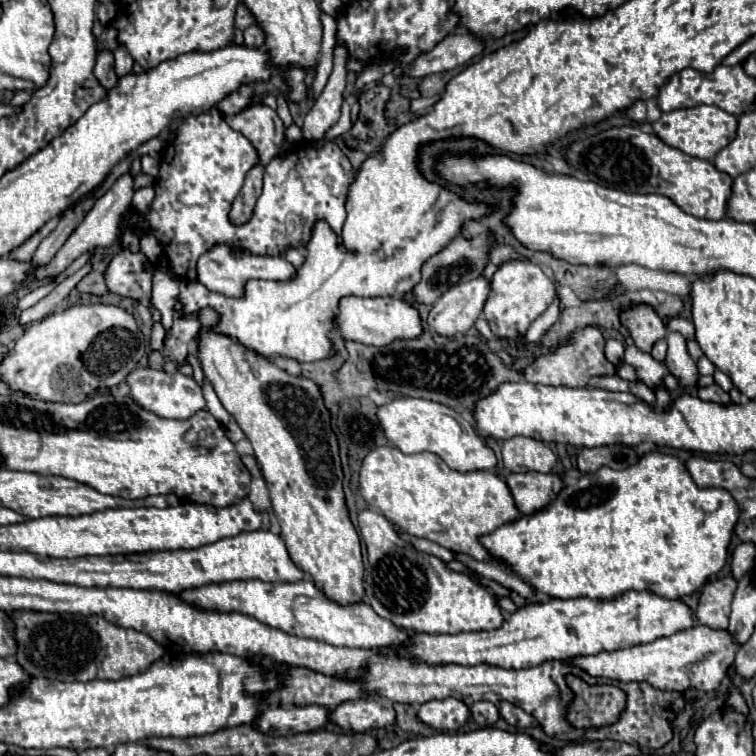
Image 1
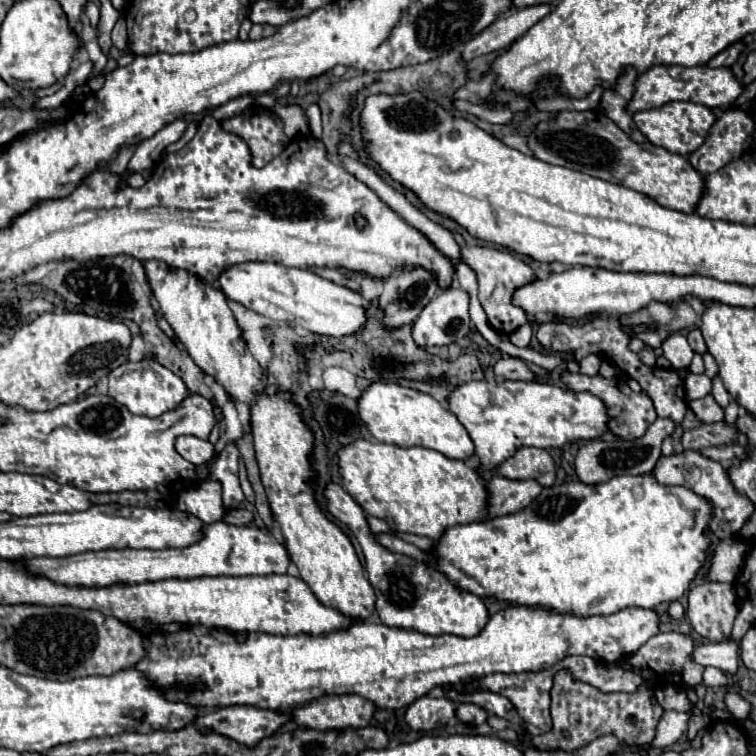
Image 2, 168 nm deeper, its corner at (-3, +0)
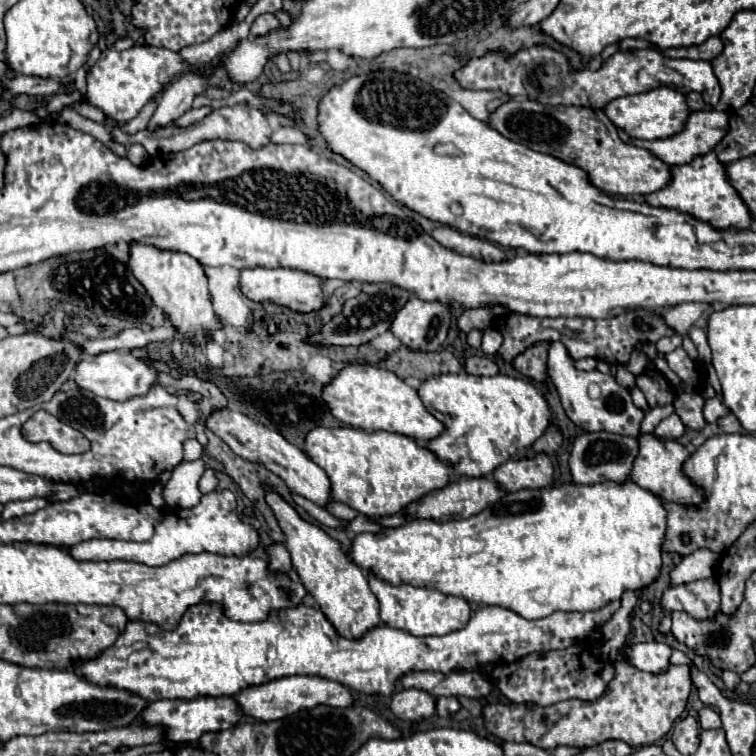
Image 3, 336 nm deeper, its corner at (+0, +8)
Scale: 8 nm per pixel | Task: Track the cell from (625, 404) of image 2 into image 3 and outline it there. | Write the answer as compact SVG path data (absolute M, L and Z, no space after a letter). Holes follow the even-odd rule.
M552 342L548 350L548 376L554 382L562 406L568 414L568 418L584 428L586 432L612 432L622 436L638 436L640 434L640 422L644 418L644 410L636 408L630 396L630 390L620 386L612 374L602 374L598 370L592 372L580 372L574 368L574 360L568 356L566 348L560 342ZM596 384L600 388L600 396L592 398L588 394L588 388Z

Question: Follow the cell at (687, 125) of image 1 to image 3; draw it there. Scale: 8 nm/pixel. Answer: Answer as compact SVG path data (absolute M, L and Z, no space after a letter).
M656 88L656 90L650 90L650 92L616 98L604 108L604 112L614 122L614 126L624 128L634 138L662 140L662 138L670 138L670 136L682 132L684 126L686 126L688 114L692 110L688 108L682 92L672 90L672 88Z

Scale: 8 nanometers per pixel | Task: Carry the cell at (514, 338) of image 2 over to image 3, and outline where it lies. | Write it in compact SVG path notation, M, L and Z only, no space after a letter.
M486 330L484 338L482 338L482 350L484 350L484 354L488 354L488 356L496 354L500 350L502 342L504 342L504 336L498 330Z

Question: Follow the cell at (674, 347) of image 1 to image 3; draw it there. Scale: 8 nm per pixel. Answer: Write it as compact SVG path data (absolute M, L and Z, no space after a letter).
M680 334L664 336L664 338L660 338L660 342L656 342L656 348L658 348L660 354L668 354L668 352L676 350L678 346L682 346L682 336Z

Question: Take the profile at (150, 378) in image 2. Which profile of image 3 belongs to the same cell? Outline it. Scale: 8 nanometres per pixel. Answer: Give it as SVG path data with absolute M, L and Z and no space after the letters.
M102 352L96 356L86 356L76 368L76 384L84 390L94 392L96 396L104 396L110 400L130 400L136 396L148 394L148 390L158 382L158 372L152 364L132 356L130 352Z

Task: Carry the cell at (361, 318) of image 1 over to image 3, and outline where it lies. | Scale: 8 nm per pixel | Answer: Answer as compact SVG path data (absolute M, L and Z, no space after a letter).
M242 268L240 270L240 290L246 298L254 302L272 302L278 306L286 306L292 312L318 312L326 306L328 294L324 292L324 280L314 274L294 270L294 268Z

